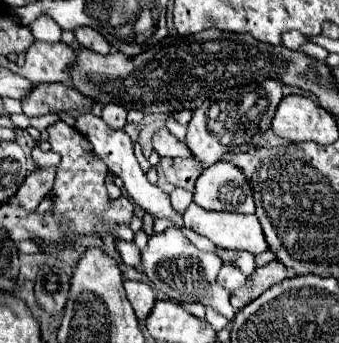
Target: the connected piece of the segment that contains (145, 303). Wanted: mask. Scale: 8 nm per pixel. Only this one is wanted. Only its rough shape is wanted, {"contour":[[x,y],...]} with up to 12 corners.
{"contour":[[125,281],[127,299],[143,321],[155,303],[153,289]]}

